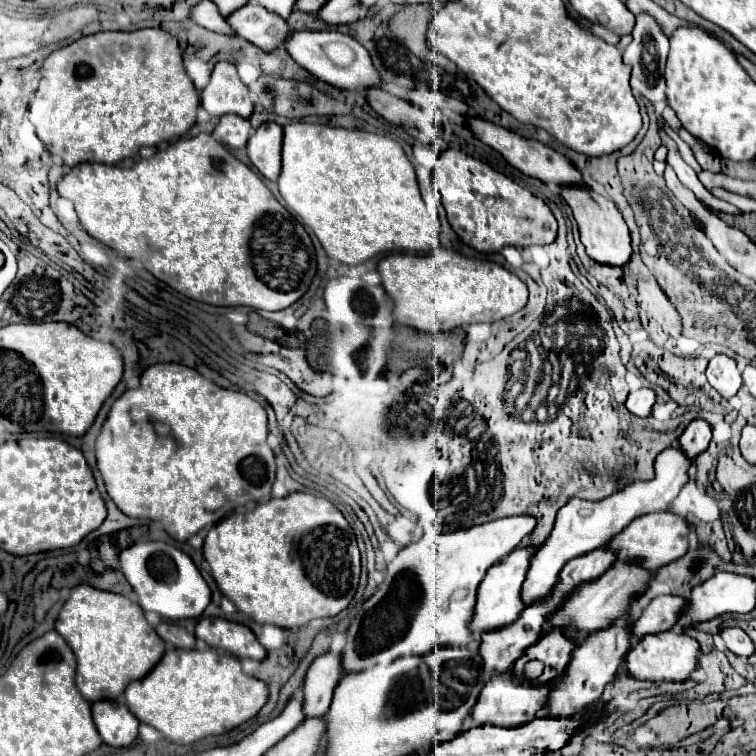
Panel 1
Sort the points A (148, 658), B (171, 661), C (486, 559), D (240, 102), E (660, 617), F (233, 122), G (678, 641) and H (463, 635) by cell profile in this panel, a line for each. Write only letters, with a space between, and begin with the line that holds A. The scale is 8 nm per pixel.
A
B
C H
D
E
F
G

